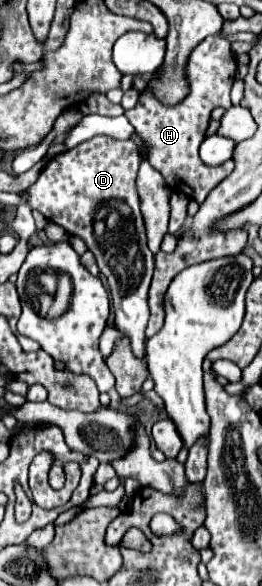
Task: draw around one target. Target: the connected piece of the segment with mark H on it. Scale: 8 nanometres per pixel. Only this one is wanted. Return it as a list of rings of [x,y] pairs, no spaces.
[[[213,35],[203,39],[189,55],[187,63],[189,81],[191,81],[191,93],[175,107],[165,107],[159,101],[145,97],[145,91],[139,95],[139,101],[133,109],[125,111],[125,117],[135,127],[137,135],[147,145],[147,159],[149,163],[165,177],[167,185],[173,191],[179,191],[187,195],[189,199],[195,199],[197,203],[203,203],[203,199],[209,195],[211,189],[215,189],[229,173],[233,171],[233,159],[219,165],[209,167],[199,159],[199,145],[205,139],[205,129],[211,119],[211,111],[215,107],[231,107],[229,91],[235,79],[237,63],[233,59],[229,41]]]

